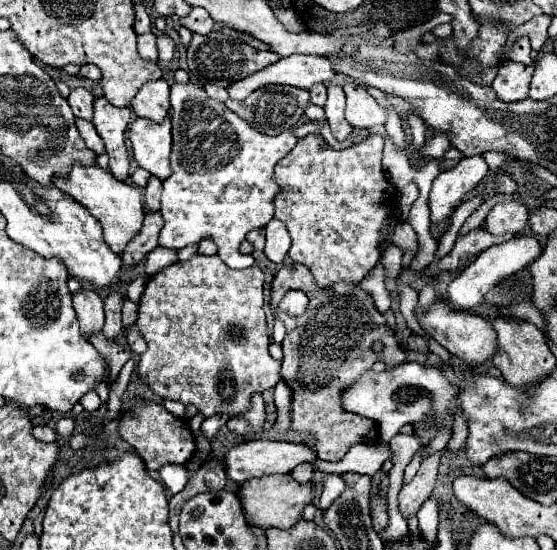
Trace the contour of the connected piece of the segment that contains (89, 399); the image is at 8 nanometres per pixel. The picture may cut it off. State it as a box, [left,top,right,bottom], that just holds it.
[80,392,102,412]

